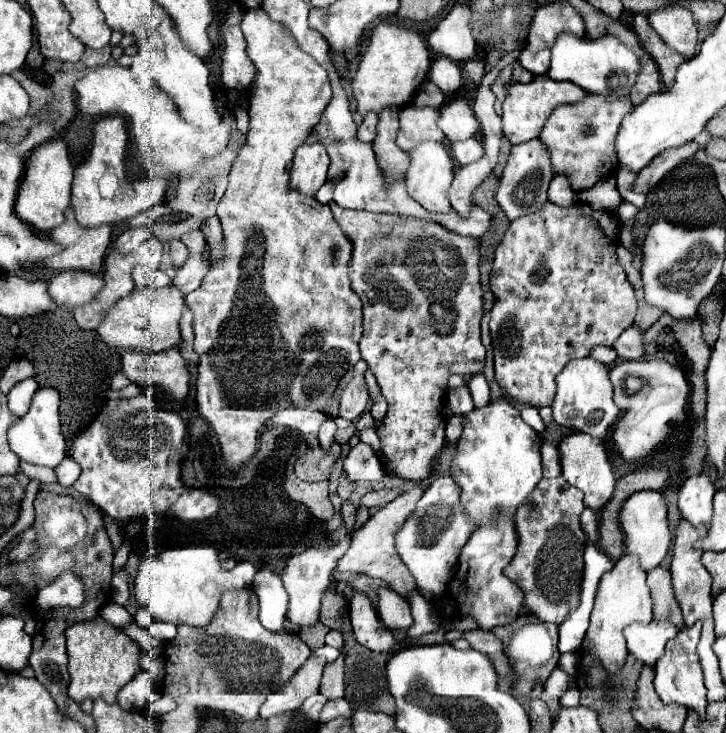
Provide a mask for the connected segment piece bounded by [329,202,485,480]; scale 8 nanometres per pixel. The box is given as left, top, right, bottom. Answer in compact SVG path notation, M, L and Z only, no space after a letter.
M329 202L329 206L335 222L353 244L349 276L351 288L363 300L361 356L373 370L381 394L389 404L387 416L375 426L383 444L383 456L397 476L423 480L431 474L433 458L445 446L447 420L441 408L449 376L481 372L485 366L485 346L481 342L483 290L479 284L479 242L423 218L347 210L337 202Z

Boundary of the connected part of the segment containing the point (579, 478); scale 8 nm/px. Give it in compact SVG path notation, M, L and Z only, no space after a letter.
M569 432L561 444L561 466L563 466L563 476L567 478L567 482L575 488L579 488L585 494L585 506L591 508L603 508L603 504L607 504L607 500L613 496L615 490L615 476L611 470L611 464L607 460L607 452L605 446L599 438L587 436L585 432Z

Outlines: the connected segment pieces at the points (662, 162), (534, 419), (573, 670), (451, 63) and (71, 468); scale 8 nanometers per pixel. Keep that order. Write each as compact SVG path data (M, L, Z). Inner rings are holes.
M691 140L691 142L685 142L677 148L669 148L667 152L661 152L661 156L657 156L647 168L643 168L639 172L637 182L635 182L635 190L647 194L669 170L673 170L683 160L691 158L697 150L699 150L699 144L695 140Z
M523 408L521 410L521 416L523 416L523 420L531 426L531 428L535 428L535 432L539 432L539 434L543 434L545 432L545 424L543 424L543 418L539 416L539 410L537 408Z
M566 654L560 657L558 666L567 672L569 676L574 676L577 673L578 664L578 656L575 654Z
M439 56L439 58L433 60L429 80L433 84L437 84L443 90L445 96L451 96L451 94L459 92L465 84L459 64L455 64L455 60L447 60L445 56Z
M65 458L57 468L55 468L55 476L57 476L57 482L61 486L73 486L75 480L79 478L79 466L71 460L71 458Z

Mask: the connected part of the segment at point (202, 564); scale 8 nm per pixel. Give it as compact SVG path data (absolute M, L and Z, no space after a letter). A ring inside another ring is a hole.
M213 546L173 548L141 562L139 574L135 578L135 598L151 612L155 620L201 628L207 626L217 612L221 594L225 590L251 586L255 572L257 568L251 560L243 560L231 570L221 568L219 552Z

